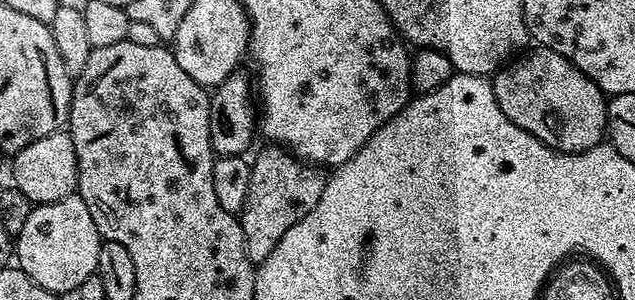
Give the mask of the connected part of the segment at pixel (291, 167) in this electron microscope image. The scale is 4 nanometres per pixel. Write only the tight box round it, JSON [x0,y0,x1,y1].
[241,146,325,266]

